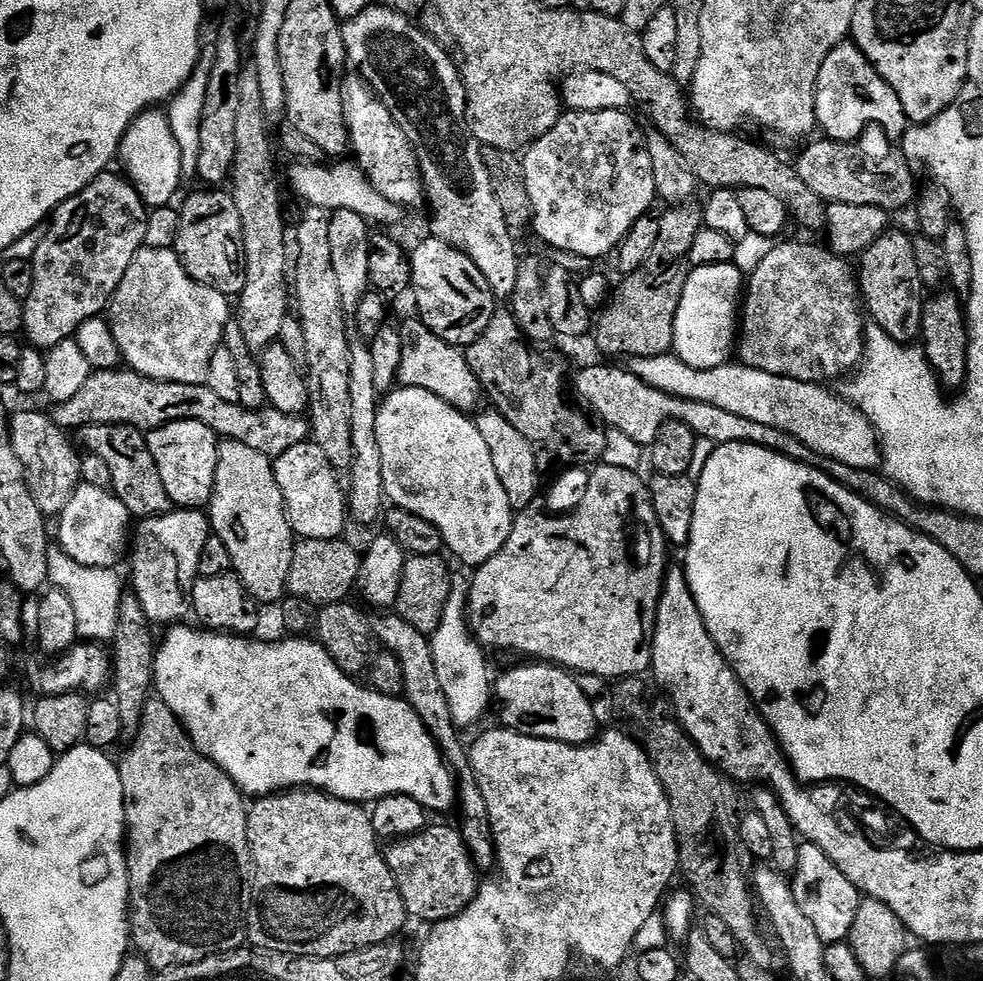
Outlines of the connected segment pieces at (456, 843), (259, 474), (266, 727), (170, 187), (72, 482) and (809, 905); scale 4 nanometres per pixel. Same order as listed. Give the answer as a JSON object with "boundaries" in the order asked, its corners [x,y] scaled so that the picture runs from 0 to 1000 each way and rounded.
{"boundaries":[[[[442,840],[432,843],[431,847],[423,852],[413,852],[396,859],[393,864],[393,876],[401,891],[401,899],[411,916],[411,926],[416,935],[423,937],[424,934],[425,937],[437,938],[436,940],[462,936],[468,929],[474,928],[484,913],[486,904],[486,896],[484,897],[486,886],[480,880],[480,872],[476,870],[467,847],[463,843],[455,844],[452,840]]],[[[228,449],[222,459],[222,479],[214,511],[215,541],[230,552],[236,583],[266,618],[290,611],[295,573],[302,557],[287,499],[279,487],[278,472],[278,466],[262,463],[262,459],[246,455],[246,451]]],[[[191,638],[172,639],[171,649],[162,653],[155,688],[158,708],[165,716],[169,716],[169,720],[173,720],[175,727],[183,733],[184,740],[190,744],[199,764],[210,773],[214,773],[214,777],[221,779],[244,802],[249,812],[279,811],[294,805],[329,805],[335,811],[359,818],[381,818],[388,815],[390,811],[416,811],[439,830],[456,828],[459,824],[461,827],[465,823],[464,792],[460,790],[459,783],[453,777],[448,761],[442,756],[433,740],[429,740],[429,732],[421,728],[415,715],[402,709],[390,709],[388,705],[380,705],[377,700],[369,696],[362,697],[366,695],[353,689],[342,678],[340,671],[336,671],[334,664],[320,651],[289,650],[293,652],[285,652],[282,656],[272,656],[269,652],[256,652],[260,650],[252,648],[204,642],[202,639],[199,639],[200,641],[187,639]]],[[[154,110],[132,127],[122,146],[120,156],[122,166],[128,171],[127,176],[137,188],[148,211],[152,213],[172,211],[187,181],[184,150],[176,139],[171,117],[164,111]]],[[[20,420],[11,425],[12,454],[14,463],[18,463],[18,471],[24,476],[24,490],[31,495],[31,504],[35,504],[35,512],[39,512],[39,520],[50,528],[60,527],[64,518],[72,510],[72,506],[83,492],[81,488],[82,462],[77,462],[78,454],[66,437],[56,432],[52,423],[46,420]]],[[[821,858],[814,860],[812,866],[812,883],[805,890],[804,900],[808,919],[816,924],[816,932],[824,936],[828,948],[832,948],[832,956],[840,962],[858,962],[862,959],[865,948],[869,944],[869,935],[873,932],[873,924],[877,916],[877,910],[840,875],[840,871],[832,862]]]]}

